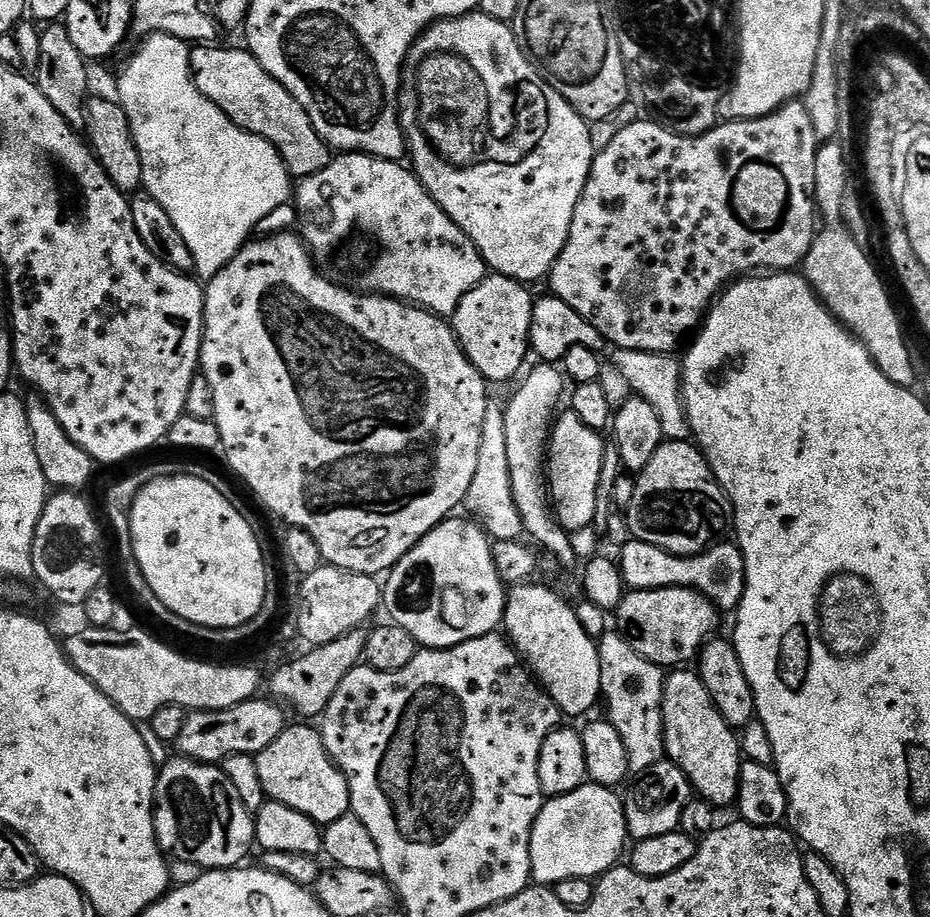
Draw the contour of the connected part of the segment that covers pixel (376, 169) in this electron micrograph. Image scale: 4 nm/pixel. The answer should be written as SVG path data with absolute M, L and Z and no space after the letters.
M350 152L337 155L337 157L337 160L336 157L329 159L328 165L321 172L315 172L312 176L303 177L294 188L294 200L300 203L302 211L324 212L328 208L328 221L325 224L312 224L305 232L302 232L306 247L312 257L312 263L316 265L323 275L336 282L343 281L344 272L349 272L350 275L356 276L357 285L355 284L355 287L361 293L391 296L393 300L402 300L417 308L425 308L425 310L438 317L451 318L458 310L462 298L466 298L466 294L470 294L470 290L474 290L474 286L478 286L483 282L486 275L485 262L480 256L480 251L474 246L474 242L470 242L470 238L466 233L445 214L442 206L438 206L438 202L434 202L434 198L422 186L422 182L411 167L404 165L403 168L403 163L395 160L383 160L380 156L370 156L362 152Z

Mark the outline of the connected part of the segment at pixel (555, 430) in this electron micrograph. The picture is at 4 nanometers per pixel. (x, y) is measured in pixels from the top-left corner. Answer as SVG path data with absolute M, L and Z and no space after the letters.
M571 410L565 412L557 417L551 429L546 473L553 515L557 523L571 534L589 528L594 523L596 492L606 442L599 433L586 426L576 412Z

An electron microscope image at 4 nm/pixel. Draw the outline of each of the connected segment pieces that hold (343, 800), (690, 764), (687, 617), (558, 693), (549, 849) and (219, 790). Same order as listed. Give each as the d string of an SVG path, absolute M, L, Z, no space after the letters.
M296 722L293 726L285 727L282 734L278 734L278 738L274 738L274 742L270 742L270 746L266 746L266 750L256 753L256 765L258 766L258 778L262 778L262 790L268 800L274 802L282 802L282 806L290 806L290 810L298 810L302 814L306 814L306 818L310 818L321 826L334 822L338 818L342 818L350 811L352 799L350 798L350 790L348 789L348 779L344 777L342 771L333 761L332 755L326 750L324 740L320 736L319 727L310 725L308 722Z
M676 670L665 679L664 682L664 750L667 759L671 760L686 774L688 781L692 783L692 791L699 799L714 805L717 810L735 805L738 786L740 785L740 766L742 753L740 750L740 737L718 714L706 686L700 680L699 675L692 670Z
M655 588L629 591L614 613L614 628L650 662L676 670L697 659L700 649L713 639L718 609L692 588Z
M536 583L515 585L507 593L503 631L512 647L526 661L540 687L560 707L561 713L565 717L584 716L602 700L597 641L586 634L572 604L568 605L554 589Z
M585 782L581 788L574 790L570 794L565 796L551 797L545 803L544 809L538 814L538 818L534 822L534 830L532 831L532 837L530 838L530 862L532 863L532 879L537 885L540 886L555 886L558 882L566 882L568 878L586 878L590 881L595 881L597 878L604 875L604 873L610 871L611 868L617 867L621 863L620 855L625 852L630 844L630 837L628 835L628 823L626 822L626 814L624 813L624 801L613 791L611 788L604 788L601 784L593 784L591 782Z
M172 758L159 769L156 778L156 837L169 857L197 863L205 870L235 868L243 865L248 851L256 844L256 821L253 813L238 798L234 782L226 778L223 767L203 764L187 758Z

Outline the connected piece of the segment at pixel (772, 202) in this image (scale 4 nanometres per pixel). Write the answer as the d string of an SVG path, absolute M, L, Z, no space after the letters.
M803 99L791 100L789 104L782 105L762 118L717 123L715 128L700 136L680 136L659 122L644 119L637 119L636 123L626 126L612 139L610 146L606 146L606 150L595 153L588 181L582 190L582 198L574 210L568 241L550 273L551 291L559 300L582 314L582 318L590 322L597 337L605 336L617 349L672 354L684 339L687 341L703 325L714 301L725 286L761 270L775 274L796 270L803 265L818 231L818 205L814 199L814 162L818 137Z

